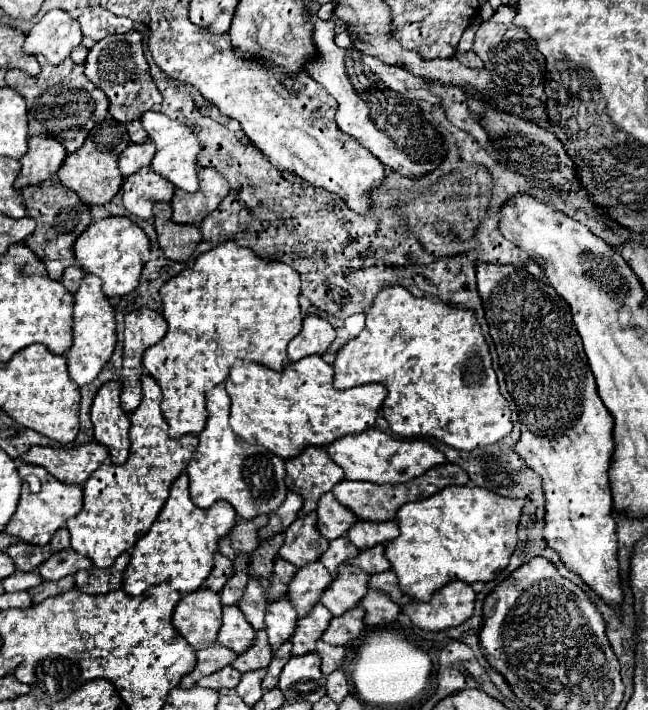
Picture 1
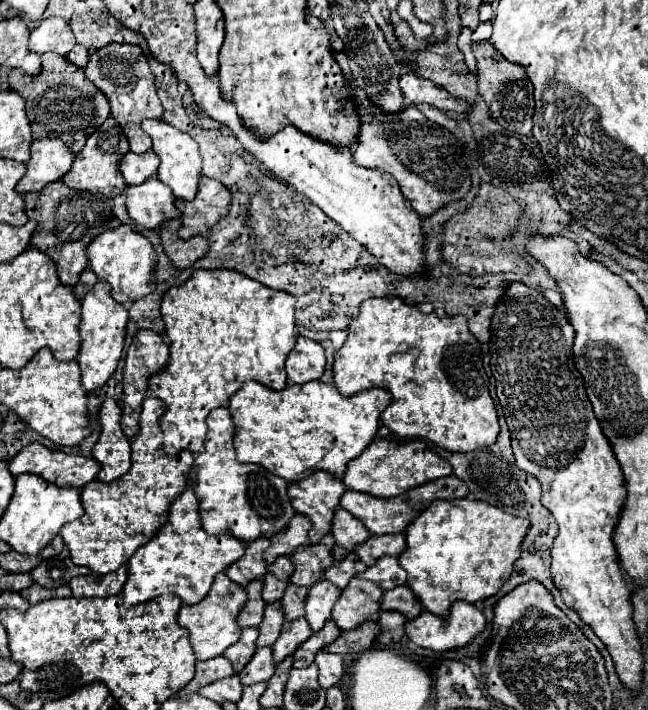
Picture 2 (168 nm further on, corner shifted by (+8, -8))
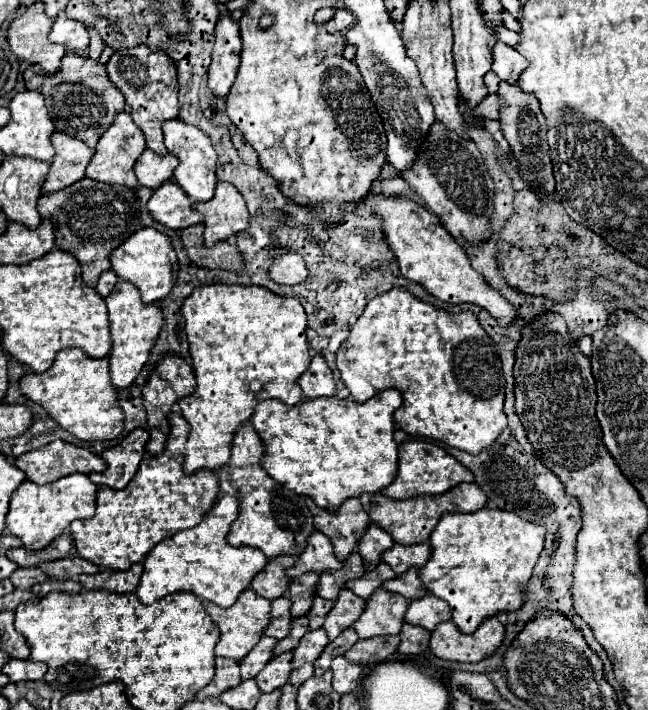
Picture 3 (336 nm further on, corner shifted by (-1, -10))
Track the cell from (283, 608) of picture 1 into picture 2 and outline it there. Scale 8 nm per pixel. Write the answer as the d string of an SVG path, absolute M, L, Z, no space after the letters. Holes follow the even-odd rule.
M297 618L295 622L285 622L283 630L281 630L281 634L279 634L277 642L275 642L275 646L271 646L275 662L281 662L285 656L293 654L295 648L299 644L303 644L311 634L313 632L311 632L311 628L309 628L305 618Z

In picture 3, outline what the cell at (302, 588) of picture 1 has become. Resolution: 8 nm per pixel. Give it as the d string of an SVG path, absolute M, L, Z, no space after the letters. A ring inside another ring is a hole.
M346 588L340 592L332 612L326 616L326 622L324 622L324 630L330 640L336 640L342 630L350 628L354 620L360 618L360 614L364 612L364 602L366 602L364 598L356 596Z

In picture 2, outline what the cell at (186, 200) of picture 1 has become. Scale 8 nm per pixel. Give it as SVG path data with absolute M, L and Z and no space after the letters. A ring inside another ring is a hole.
M203 176L195 200L175 202L177 210L181 212L181 228L177 232L179 238L187 240L197 234L207 234L207 230L227 214L229 200L231 194L221 182Z

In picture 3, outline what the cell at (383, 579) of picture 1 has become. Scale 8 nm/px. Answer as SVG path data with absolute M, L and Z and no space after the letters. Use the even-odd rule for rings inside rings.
M428 594L420 600L412 600L406 612L406 622L420 626L428 632L432 632L440 622L448 622L452 620L450 616L450 608L444 600Z

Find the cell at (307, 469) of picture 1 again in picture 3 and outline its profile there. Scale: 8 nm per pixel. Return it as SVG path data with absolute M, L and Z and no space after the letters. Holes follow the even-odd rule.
M306 498L306 504L314 516L314 528L330 538L334 546L334 556L340 562L344 562L356 550L360 536L364 534L364 528L372 524L370 516L362 510L360 500L358 498L346 500L336 514L316 508L316 504L310 498Z

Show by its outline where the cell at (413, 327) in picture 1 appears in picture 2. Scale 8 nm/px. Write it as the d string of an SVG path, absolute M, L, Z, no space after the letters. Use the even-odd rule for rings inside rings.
M383 296L383 298L367 298L361 306L359 306L359 316L349 324L349 336L347 342L335 352L335 362L333 362L333 384L335 388L343 394L343 396L353 396L365 388L385 388L391 392L393 402L385 408L381 420L383 424L399 438L420 438L429 440L433 444L437 444L443 450L449 452L471 452L475 448L481 446L491 446L497 440L499 434L499 422L497 422L497 412L495 412L495 404L489 396L489 378L483 370L483 362L481 362L481 348L479 342L475 342L473 334L467 328L467 318L465 316L445 316L439 318L437 314L423 314L415 304L407 304L405 300L397 298L397 296Z

